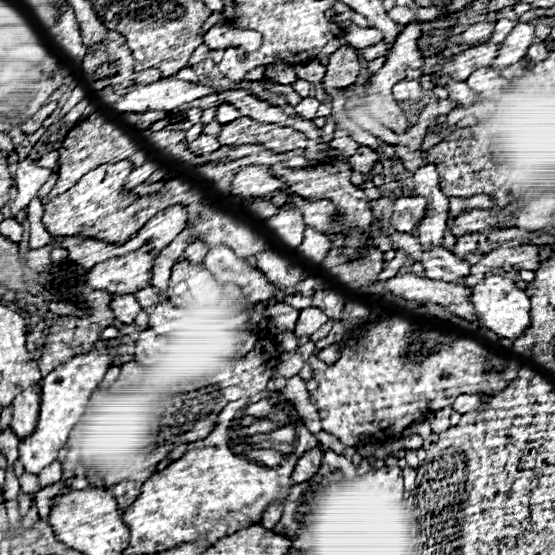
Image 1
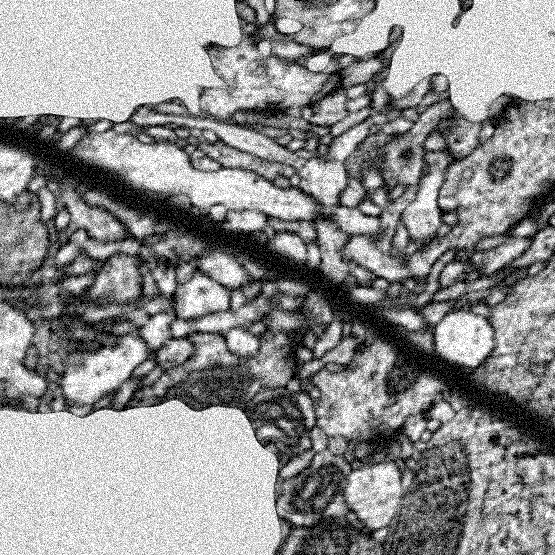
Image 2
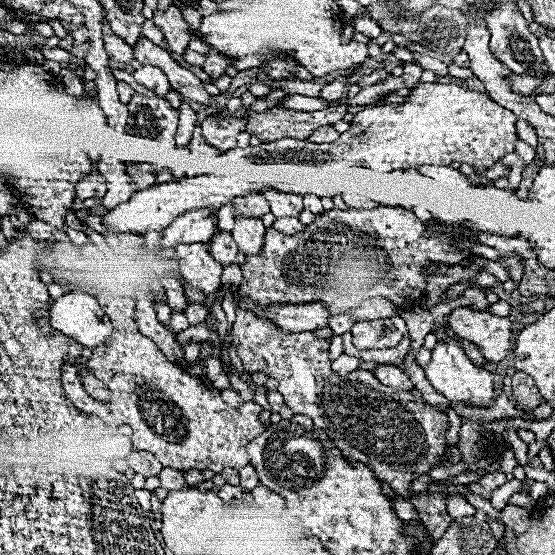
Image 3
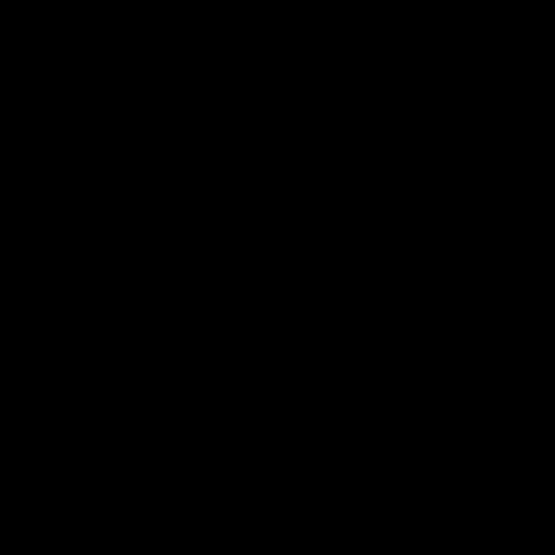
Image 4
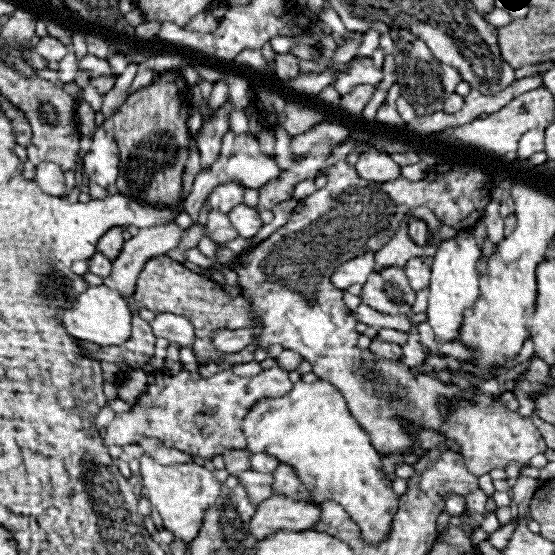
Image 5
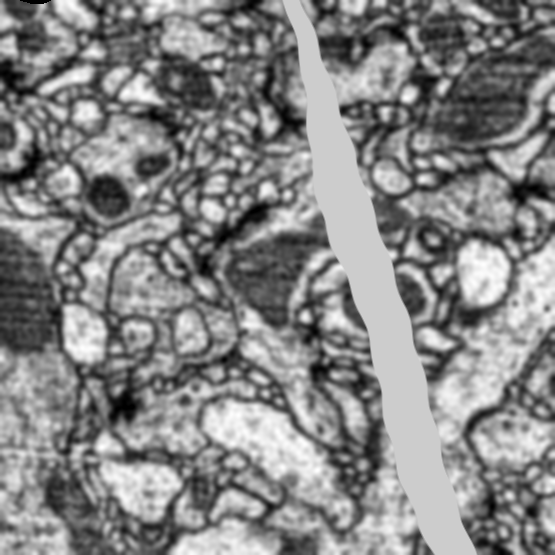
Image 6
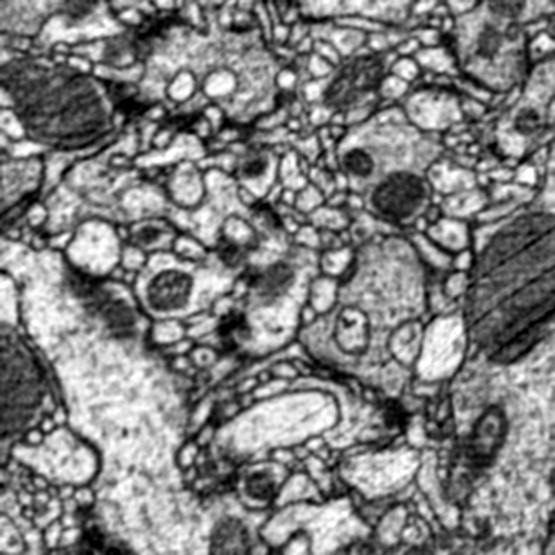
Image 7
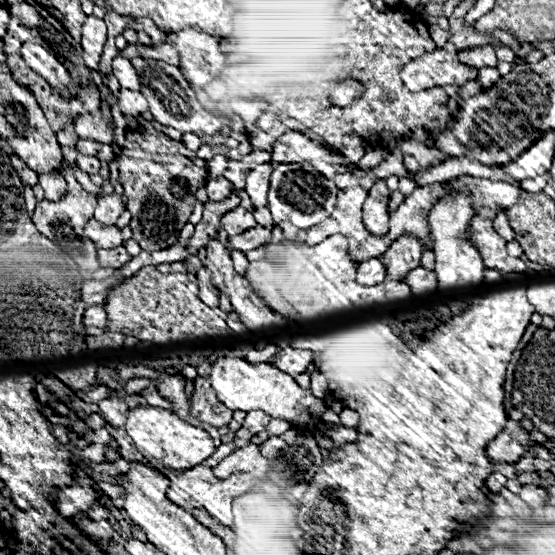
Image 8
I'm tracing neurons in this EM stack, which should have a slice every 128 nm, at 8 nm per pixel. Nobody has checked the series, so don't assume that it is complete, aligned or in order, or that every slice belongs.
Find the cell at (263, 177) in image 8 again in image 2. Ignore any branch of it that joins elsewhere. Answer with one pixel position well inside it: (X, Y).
(372, 251)

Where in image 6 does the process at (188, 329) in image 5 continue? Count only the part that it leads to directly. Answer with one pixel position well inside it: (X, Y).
(138, 333)

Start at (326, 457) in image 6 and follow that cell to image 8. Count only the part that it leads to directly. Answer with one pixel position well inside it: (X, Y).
(252, 388)

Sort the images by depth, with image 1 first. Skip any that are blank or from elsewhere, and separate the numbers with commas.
1, 2, 3, 5, 6, 7, 8

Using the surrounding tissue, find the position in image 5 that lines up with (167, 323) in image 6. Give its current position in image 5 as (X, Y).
(195, 323)

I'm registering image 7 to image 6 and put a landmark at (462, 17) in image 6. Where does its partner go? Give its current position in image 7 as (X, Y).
(101, 37)

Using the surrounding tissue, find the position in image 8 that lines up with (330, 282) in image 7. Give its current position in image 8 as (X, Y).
(226, 310)

